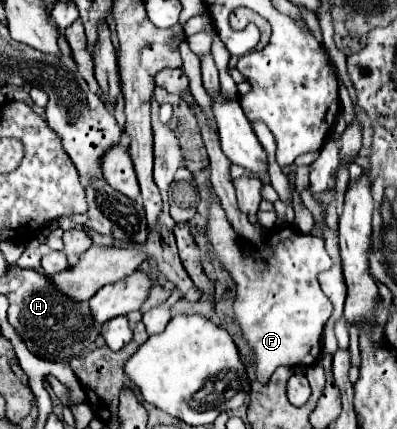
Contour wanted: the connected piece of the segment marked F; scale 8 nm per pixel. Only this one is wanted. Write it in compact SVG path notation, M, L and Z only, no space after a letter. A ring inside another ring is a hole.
M216 192L210 194L210 210L208 210L206 240L208 240L208 244L212 246L212 252L216 254L216 258L218 258L218 262L220 262L222 270L224 270L224 272L230 276L230 280L236 284L234 316L236 316L236 322L238 322L238 326L240 326L240 330L242 330L242 338L244 338L246 344L250 346L250 352L252 352L250 356L252 356L252 360L254 360L254 364L256 364L256 380L266 384L268 378L270 378L270 374L272 374L278 366L310 366L310 364L314 364L314 362L318 360L318 356L322 354L322 348L320 348L320 346L322 346L322 344L320 344L320 342L322 342L322 330L324 330L326 320L328 320L330 314L332 314L332 302L326 298L326 294L322 292L322 288L320 288L320 284L318 284L318 274L330 268L330 256L328 256L326 248L324 248L324 240L322 240L322 238L316 238L316 236L312 236L312 234L302 234L302 232L298 232L298 230L292 228L292 226L282 226L282 228L272 230L272 234L270 234L268 240L266 240L266 246L270 248L270 252L266 252L264 248L252 248L252 246L246 246L244 240L240 238L240 234L238 234L238 232L232 228L232 224L228 222L226 212L222 210L222 204L220 204Z

